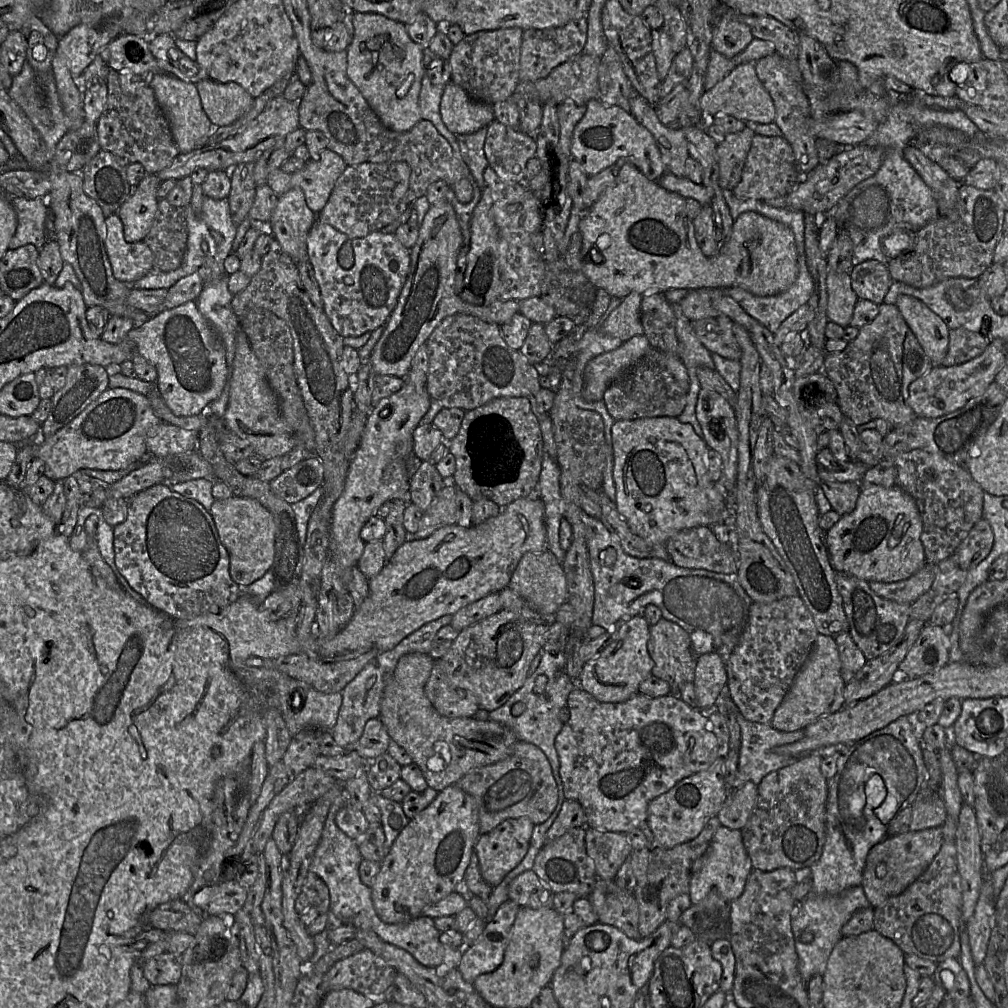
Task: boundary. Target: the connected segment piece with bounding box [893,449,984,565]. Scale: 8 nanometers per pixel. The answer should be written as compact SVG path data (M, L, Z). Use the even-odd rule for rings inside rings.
M922 449L896 455L893 464L897 469L895 485L913 497L921 516L920 540L925 561L936 565L950 557L974 524L983 518L984 491L964 466Z

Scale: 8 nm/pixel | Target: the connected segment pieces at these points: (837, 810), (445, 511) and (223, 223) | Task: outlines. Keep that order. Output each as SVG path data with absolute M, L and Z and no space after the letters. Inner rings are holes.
M917 713L891 722L863 739L851 744L837 762L836 774L828 780L826 839L820 859L810 868L812 891L836 895L862 884L863 870L871 848L887 837L889 822L902 809L912 806L921 788L928 784L928 772L923 760L918 734Z
M446 481L429 508L423 512L418 529L408 539L424 539L439 528L456 524L456 486Z
M203 198L202 210L196 214L190 205L185 206L188 240L187 249L181 265L169 272L153 267L145 276L132 285L140 289L169 289L184 276L197 272L205 285L219 280L225 274L224 260L232 252L232 244L236 236L237 225L233 222L228 198Z

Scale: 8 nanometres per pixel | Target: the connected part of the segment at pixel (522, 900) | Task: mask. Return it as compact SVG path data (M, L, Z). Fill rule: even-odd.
M527 870L515 877L508 887L509 900L515 901L520 907L529 907L532 909L553 908L554 892L547 884L544 884L537 874Z

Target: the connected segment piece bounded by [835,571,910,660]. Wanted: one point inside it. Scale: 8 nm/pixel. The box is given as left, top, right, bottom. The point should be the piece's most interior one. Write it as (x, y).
(876, 624)

